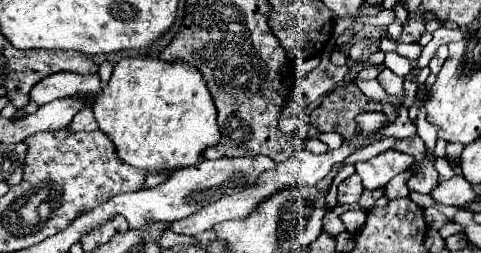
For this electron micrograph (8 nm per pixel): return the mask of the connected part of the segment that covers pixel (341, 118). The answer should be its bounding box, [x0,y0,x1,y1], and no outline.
[309,83,397,137]

